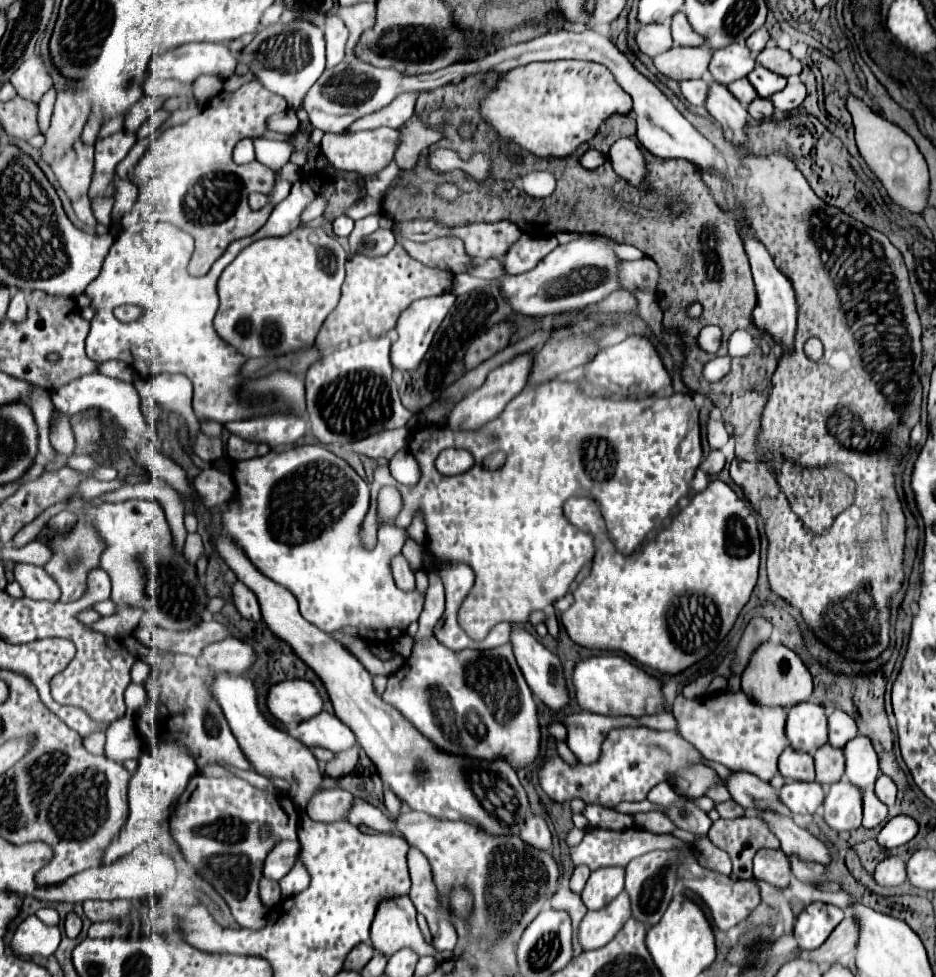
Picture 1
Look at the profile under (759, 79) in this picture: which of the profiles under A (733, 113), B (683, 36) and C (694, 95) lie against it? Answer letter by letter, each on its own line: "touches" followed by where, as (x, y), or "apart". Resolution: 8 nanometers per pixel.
A: apart
B: apart
C: apart

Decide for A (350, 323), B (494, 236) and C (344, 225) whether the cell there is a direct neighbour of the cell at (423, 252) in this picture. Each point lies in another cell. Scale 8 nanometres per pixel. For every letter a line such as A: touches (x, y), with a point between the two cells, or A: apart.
A: touches (422, 261)
B: touches (464, 250)
C: apart

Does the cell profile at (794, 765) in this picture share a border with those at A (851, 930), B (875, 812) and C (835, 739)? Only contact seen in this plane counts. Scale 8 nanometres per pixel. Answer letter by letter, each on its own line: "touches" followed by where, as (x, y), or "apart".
A: apart
B: apart
C: apart

